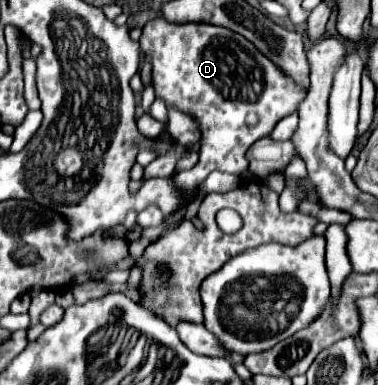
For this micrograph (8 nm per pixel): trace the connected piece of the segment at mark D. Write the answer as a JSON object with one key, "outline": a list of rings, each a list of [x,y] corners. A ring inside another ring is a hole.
{"outline":[[[156,16],[144,24],[146,28],[140,46],[146,56],[152,58],[152,80],[156,96],[166,100],[166,104],[178,106],[182,112],[194,114],[202,126],[200,142],[200,162],[188,170],[174,176],[174,184],[180,192],[186,192],[182,208],[172,212],[158,226],[142,228],[142,238],[129,244],[130,256],[116,267],[129,270],[142,255],[152,238],[158,238],[170,224],[182,222],[188,206],[196,200],[198,188],[206,176],[214,170],[242,176],[248,172],[246,152],[248,148],[268,136],[272,128],[286,114],[294,112],[304,98],[304,92],[278,70],[264,54],[260,54],[252,42],[244,36],[214,24],[176,24],[164,16]]]}

